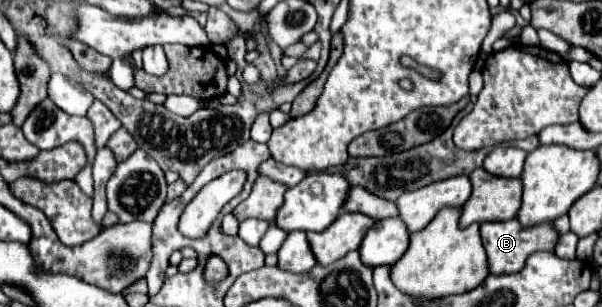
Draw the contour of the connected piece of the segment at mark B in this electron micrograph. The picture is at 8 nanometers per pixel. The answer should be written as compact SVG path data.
M516 219L512 221L494 221L494 223L482 223L480 227L482 233L482 243L488 255L490 263L490 273L494 275L504 275L504 273L516 273L524 269L526 259L536 253L536 251L554 251L558 245L558 231L554 225L534 225L534 229L522 229Z

